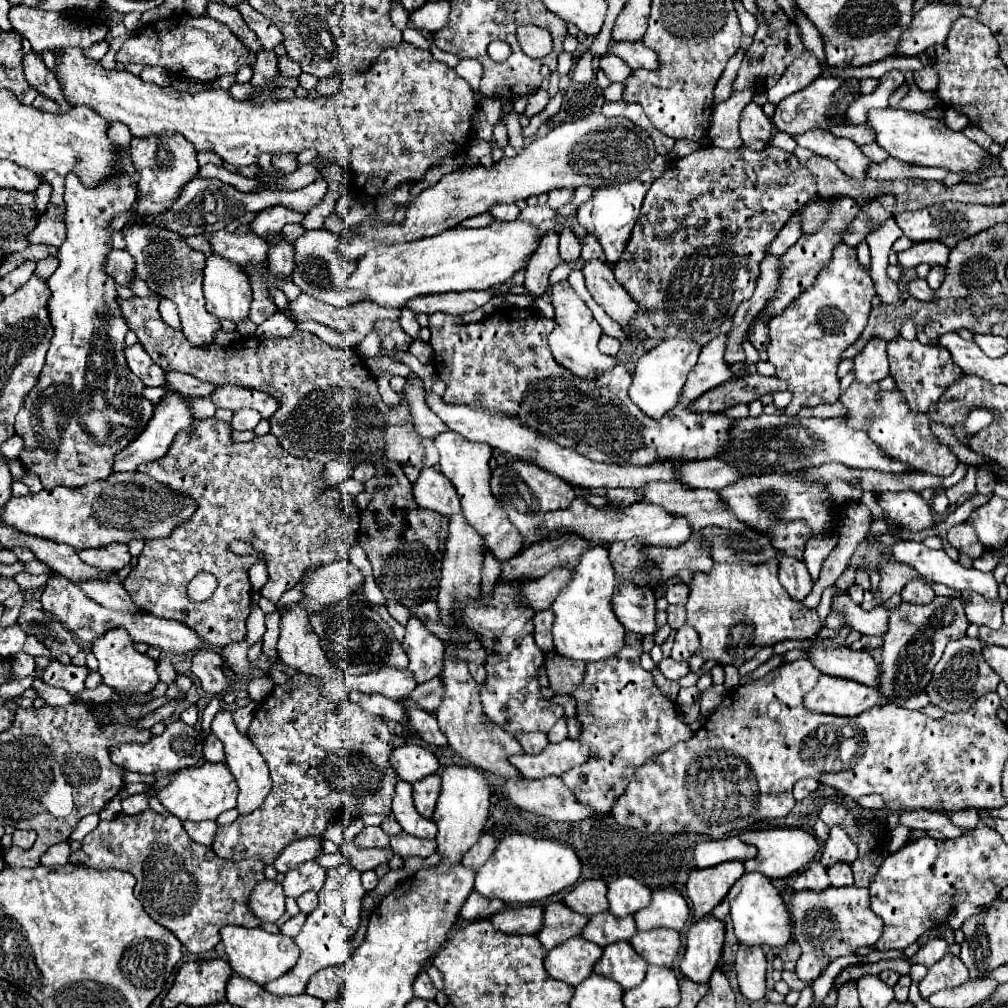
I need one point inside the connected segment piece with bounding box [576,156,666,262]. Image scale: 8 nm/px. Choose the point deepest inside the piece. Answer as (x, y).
(610, 214)

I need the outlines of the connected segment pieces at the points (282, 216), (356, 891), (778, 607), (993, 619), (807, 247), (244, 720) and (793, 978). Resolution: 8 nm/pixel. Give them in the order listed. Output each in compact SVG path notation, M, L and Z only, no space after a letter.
M272 206L272 208L266 208L262 210L252 222L250 222L250 228L254 234L260 234L260 238L268 238L272 234L278 234L284 224L288 222L300 222L302 220L302 214L294 212L294 210L288 210L284 206Z
M342 864L338 868L326 870L326 882L322 886L322 890L318 892L318 908L312 914L308 914L304 928L294 938L294 942L302 950L302 956L298 958L296 966L288 974L280 976L278 980L268 982L264 988L276 996L302 994L306 988L306 982L312 974L316 974L318 970L328 968L328 966L344 964L354 952L354 948L350 946L350 940L354 938L354 934L358 930L360 906L362 906L364 894L366 892L360 882L360 872L356 872L356 868L352 868L350 864Z
M778 560L762 562L762 564L748 564L748 562L734 562L734 564L714 564L712 572L694 572L688 584L688 624L698 632L700 646L698 656L704 660L720 660L720 664L742 666L750 660L762 646L774 646L782 640L814 640L810 638L821 629L816 610L809 610L788 596L788 592L778 582Z
M962 592L962 602L966 616L972 624L988 626L992 630L998 630L1002 626L1002 602L990 602L984 596L976 592Z
M840 196L832 208L830 208L830 218L822 224L822 228L812 234L812 236L802 236L782 258L780 258L780 268L784 268L784 272L780 272L780 286L776 288L776 292L772 294L772 300L768 300L768 306L762 310L762 318L754 322L750 334L748 334L748 342L756 348L756 350L766 350L768 346L768 320L772 320L774 316L778 316L802 290L806 290L814 280L816 274L820 272L820 268L824 268L828 264L828 260L832 258L832 248L836 244L842 242L842 236L846 232L846 228L850 226L850 222L856 218L856 214L860 212L860 206L856 200L848 198L848 196Z
M250 702L248 706L244 706L244 708L238 708L232 716L234 716L234 724L236 724L236 728L238 728L238 732L240 734L246 734L248 732L248 726L250 726L250 720L252 720L252 716L254 716L254 702Z
M782 972L782 980L792 988L792 990L804 990L806 986L812 986L812 982L804 982L796 976L796 972Z

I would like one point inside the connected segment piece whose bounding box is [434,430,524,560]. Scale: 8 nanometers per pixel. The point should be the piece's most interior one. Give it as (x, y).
(465, 464)

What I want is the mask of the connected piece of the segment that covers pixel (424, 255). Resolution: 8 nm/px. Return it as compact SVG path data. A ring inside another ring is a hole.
M494 222L486 228L450 228L438 236L398 244L376 246L358 260L350 288L362 290L368 300L386 308L404 308L410 298L422 294L484 290L508 282L536 252L544 232L528 222Z

